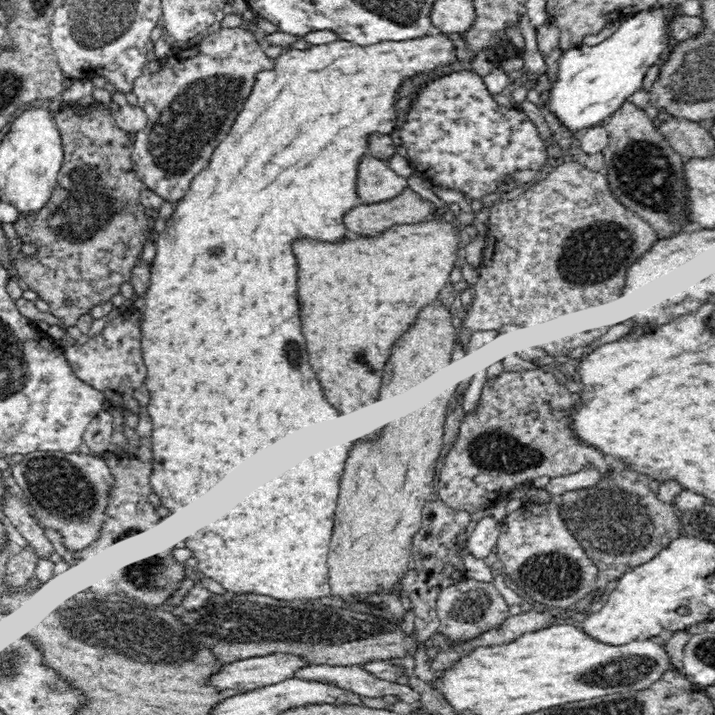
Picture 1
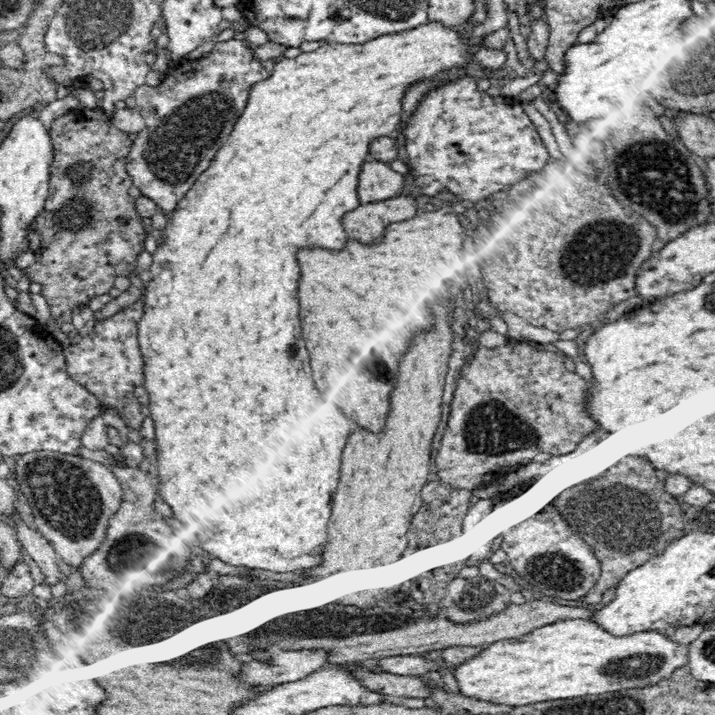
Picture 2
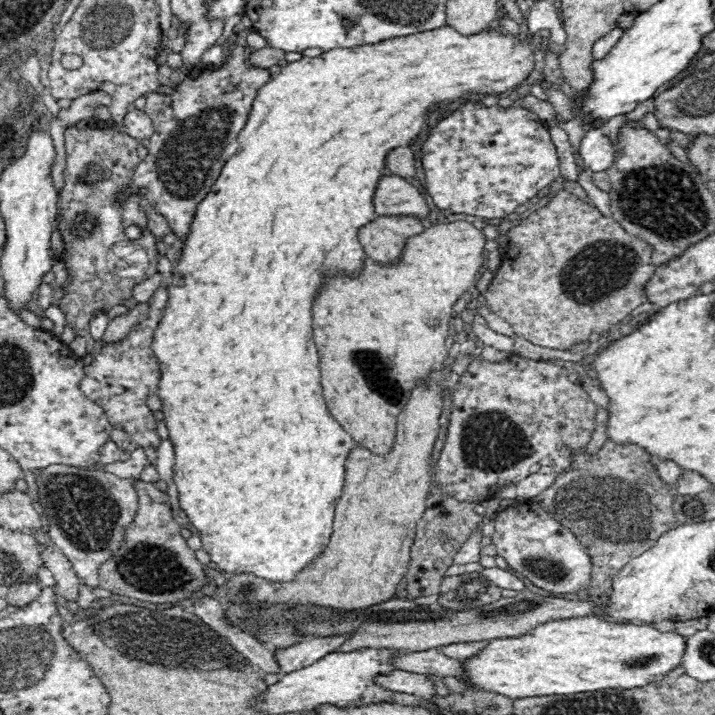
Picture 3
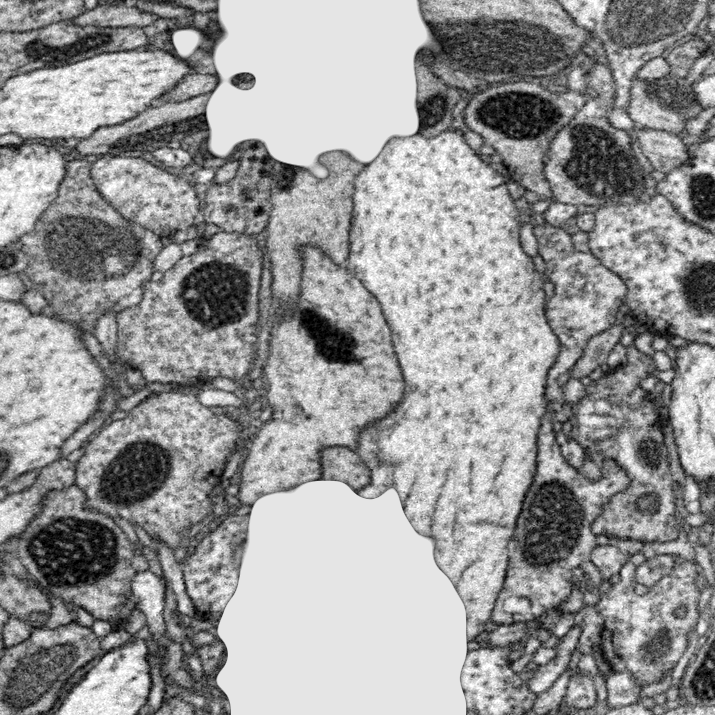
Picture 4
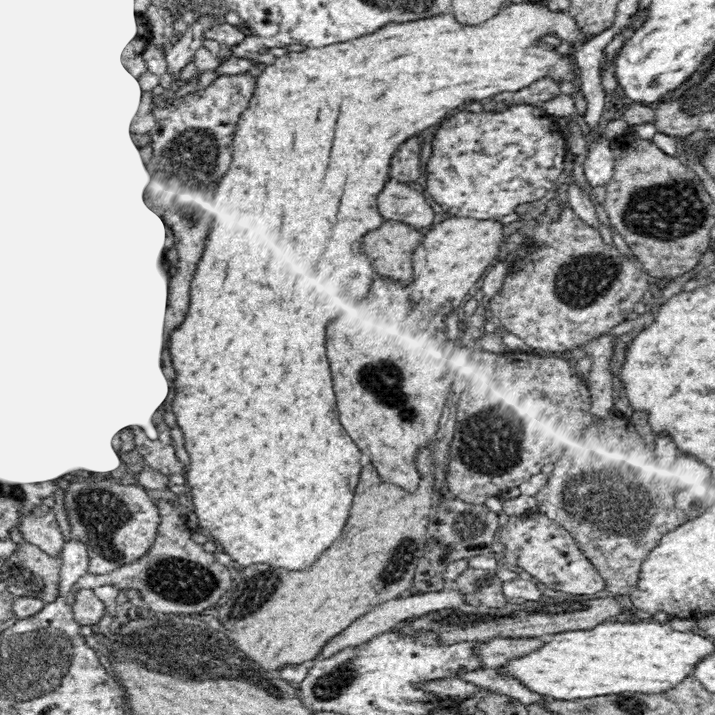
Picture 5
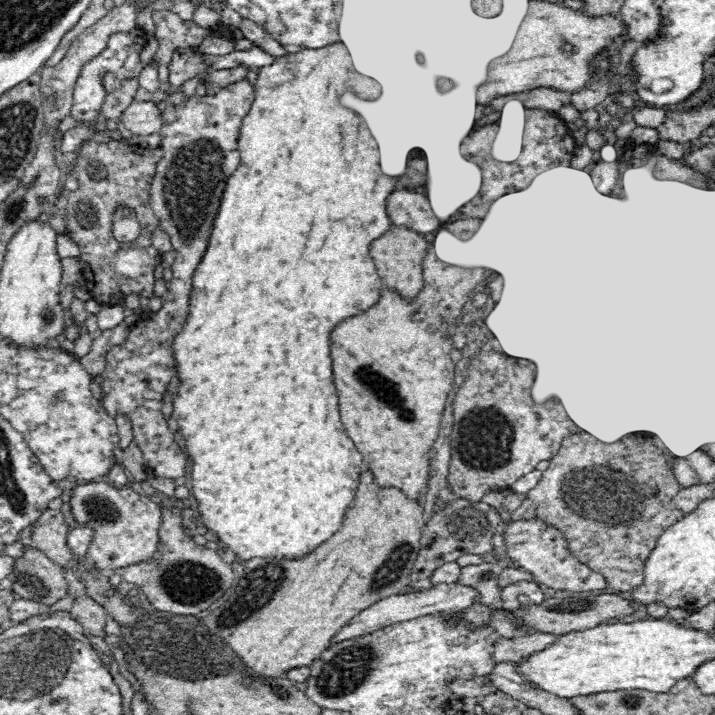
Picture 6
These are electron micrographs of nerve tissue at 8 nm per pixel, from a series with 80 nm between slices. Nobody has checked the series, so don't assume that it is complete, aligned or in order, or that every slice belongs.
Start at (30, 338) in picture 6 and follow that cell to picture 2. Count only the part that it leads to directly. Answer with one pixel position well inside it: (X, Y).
(18, 171)

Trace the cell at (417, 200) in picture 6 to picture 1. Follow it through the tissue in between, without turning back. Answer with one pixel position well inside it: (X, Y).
(376, 182)

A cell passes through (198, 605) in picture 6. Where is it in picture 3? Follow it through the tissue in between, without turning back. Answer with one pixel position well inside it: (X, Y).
(155, 565)

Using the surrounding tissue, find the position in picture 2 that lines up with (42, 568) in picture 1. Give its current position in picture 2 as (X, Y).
(39, 574)

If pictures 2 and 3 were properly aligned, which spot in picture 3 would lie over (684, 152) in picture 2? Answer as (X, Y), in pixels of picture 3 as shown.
(685, 168)

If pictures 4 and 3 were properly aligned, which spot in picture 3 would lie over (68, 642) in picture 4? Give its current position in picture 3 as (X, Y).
(686, 119)

